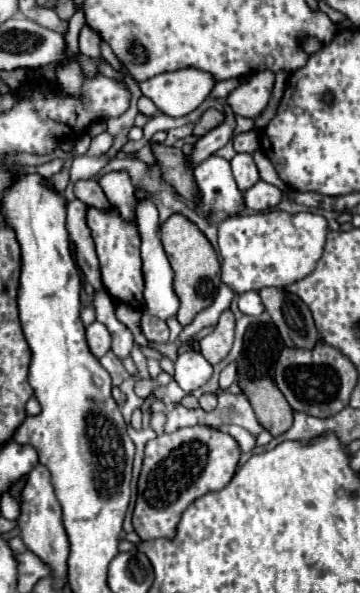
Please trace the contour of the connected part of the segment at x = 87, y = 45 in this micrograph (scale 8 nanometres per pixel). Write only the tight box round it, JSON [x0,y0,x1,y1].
[79,27,101,57]

